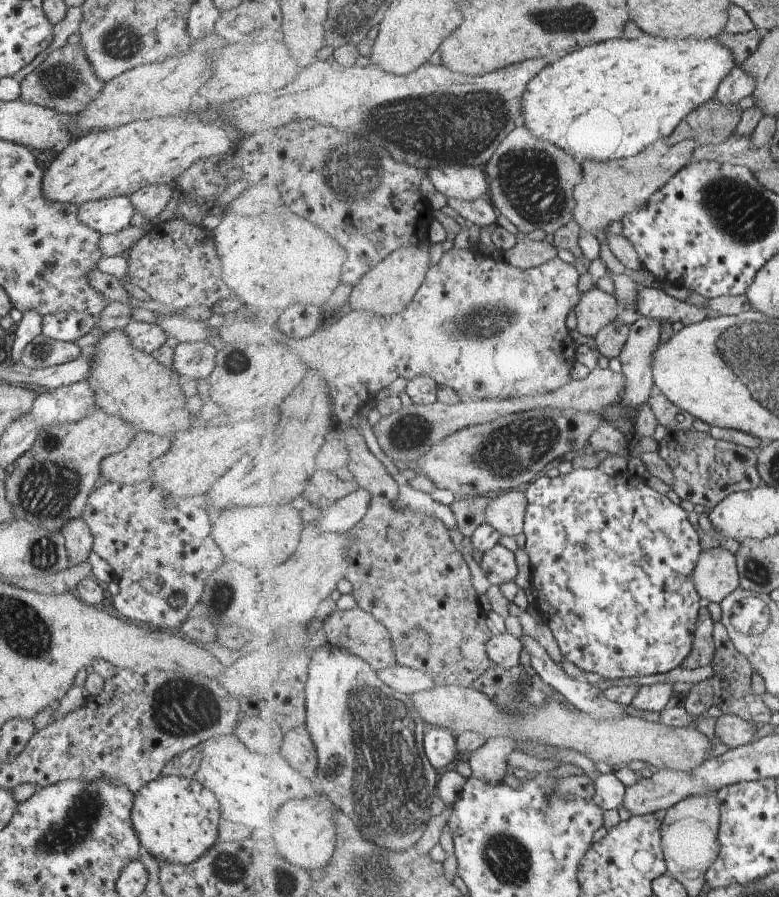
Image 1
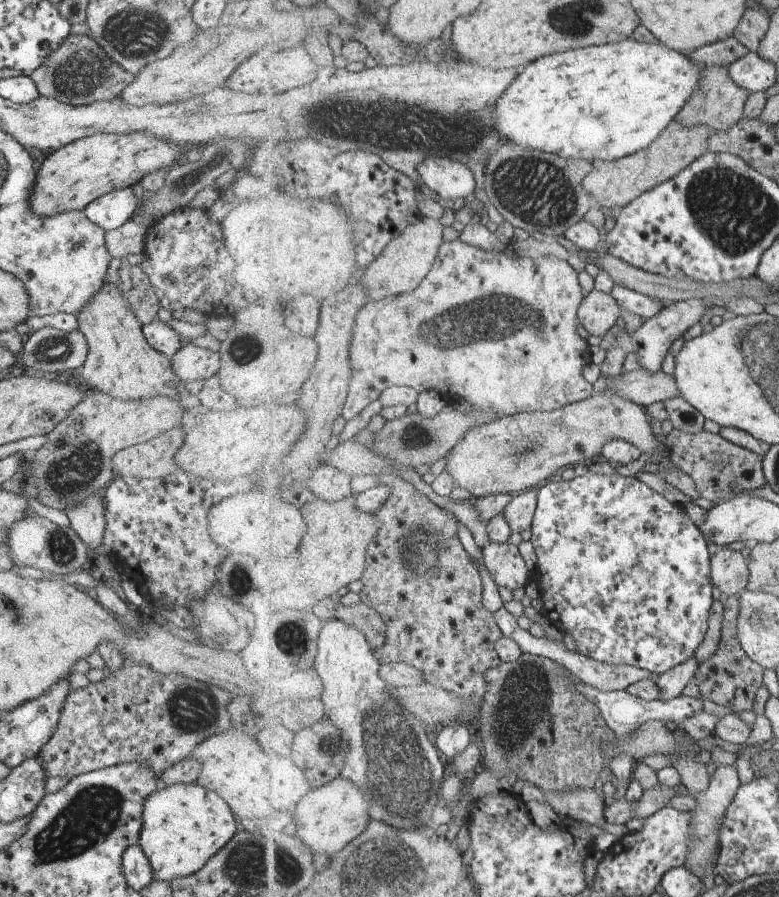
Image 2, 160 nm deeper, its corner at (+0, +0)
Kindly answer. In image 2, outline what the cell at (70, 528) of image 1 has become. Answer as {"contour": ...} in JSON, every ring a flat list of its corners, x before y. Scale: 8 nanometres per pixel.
{"contour":[[100,492,87,496,81,504,77,504,75,508,67,508,64,513,69,521,69,528,85,544,88,552,93,551,102,543,105,518,103,518]]}

